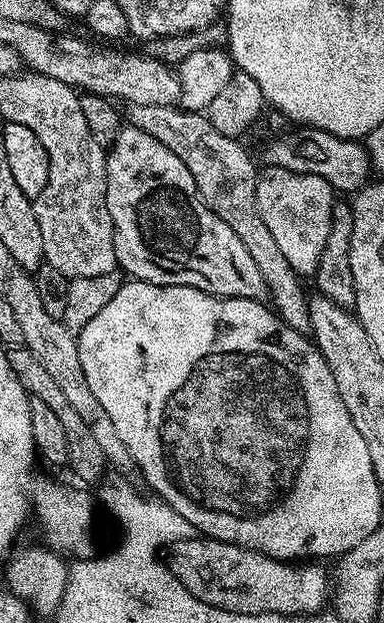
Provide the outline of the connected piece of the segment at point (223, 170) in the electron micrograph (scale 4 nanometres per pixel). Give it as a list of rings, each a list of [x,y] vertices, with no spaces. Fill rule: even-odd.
[[[140,105],[133,113],[133,124],[164,143],[164,147],[175,153],[184,167],[188,167],[198,188],[198,196],[213,213],[224,219],[224,223],[228,223],[228,227],[232,227],[232,232],[240,238],[240,243],[244,243],[252,259],[256,259],[256,267],[264,277],[274,312],[297,333],[306,333],[310,327],[308,293],[302,290],[303,278],[298,276],[292,263],[284,259],[276,238],[260,215],[256,203],[256,183],[260,169],[254,166],[249,151],[241,145],[243,142],[228,135],[220,135],[220,131],[212,127],[209,116],[198,111],[187,111],[174,105]]]

